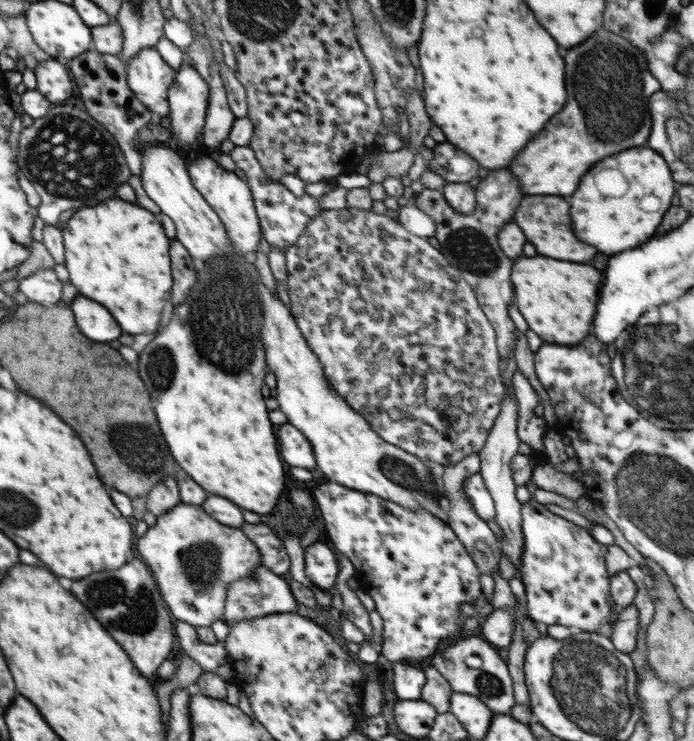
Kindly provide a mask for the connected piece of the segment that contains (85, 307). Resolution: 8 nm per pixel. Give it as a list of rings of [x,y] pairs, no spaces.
[[[78,296],[72,302],[72,310],[76,312],[76,320],[80,320],[80,330],[96,342],[110,342],[122,334],[114,316],[94,300]]]

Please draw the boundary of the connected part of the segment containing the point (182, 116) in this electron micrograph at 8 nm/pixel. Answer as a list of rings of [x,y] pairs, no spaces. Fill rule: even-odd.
[[[182,63],[168,89],[170,133],[178,146],[190,149],[192,140],[200,140],[206,119],[210,92],[202,75],[188,63]]]

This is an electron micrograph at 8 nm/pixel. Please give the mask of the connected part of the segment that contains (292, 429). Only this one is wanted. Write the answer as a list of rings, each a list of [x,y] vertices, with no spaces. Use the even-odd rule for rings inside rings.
[[[293,424],[276,426],[276,434],[280,442],[280,454],[284,456],[286,464],[308,470],[316,468],[317,462],[311,442]]]

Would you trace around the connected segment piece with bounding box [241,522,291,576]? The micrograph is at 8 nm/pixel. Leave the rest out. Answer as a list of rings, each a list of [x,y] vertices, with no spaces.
[[[245,522],[241,529],[258,547],[261,556],[260,564],[280,576],[284,576],[290,571],[290,557],[284,550],[283,542],[272,531],[272,528],[262,522],[256,524]]]

